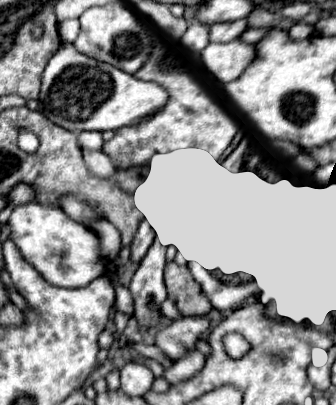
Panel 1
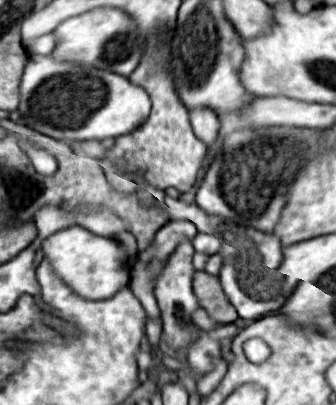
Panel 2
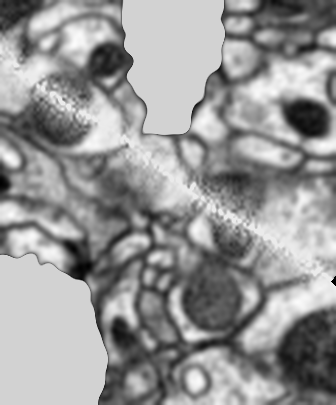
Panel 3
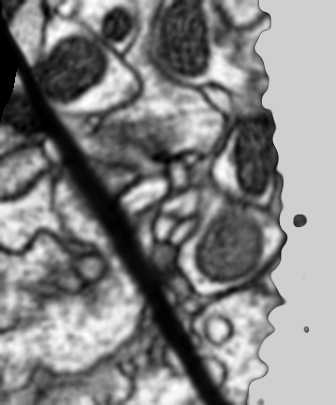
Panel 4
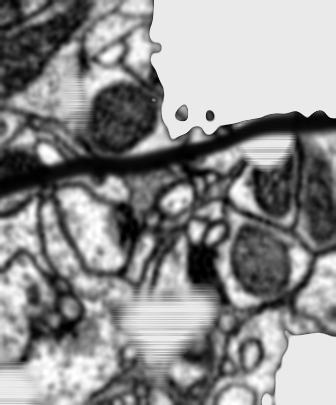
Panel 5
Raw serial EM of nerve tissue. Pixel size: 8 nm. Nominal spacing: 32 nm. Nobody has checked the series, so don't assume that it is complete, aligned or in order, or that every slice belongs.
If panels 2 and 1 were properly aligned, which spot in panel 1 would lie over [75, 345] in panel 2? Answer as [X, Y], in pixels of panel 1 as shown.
[48, 333]

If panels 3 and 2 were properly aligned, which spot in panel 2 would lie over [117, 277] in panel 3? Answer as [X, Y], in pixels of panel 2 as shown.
[169, 262]

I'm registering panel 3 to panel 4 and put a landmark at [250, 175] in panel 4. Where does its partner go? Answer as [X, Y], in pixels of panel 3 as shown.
[229, 239]

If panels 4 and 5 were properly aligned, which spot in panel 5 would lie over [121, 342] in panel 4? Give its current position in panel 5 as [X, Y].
[108, 378]

